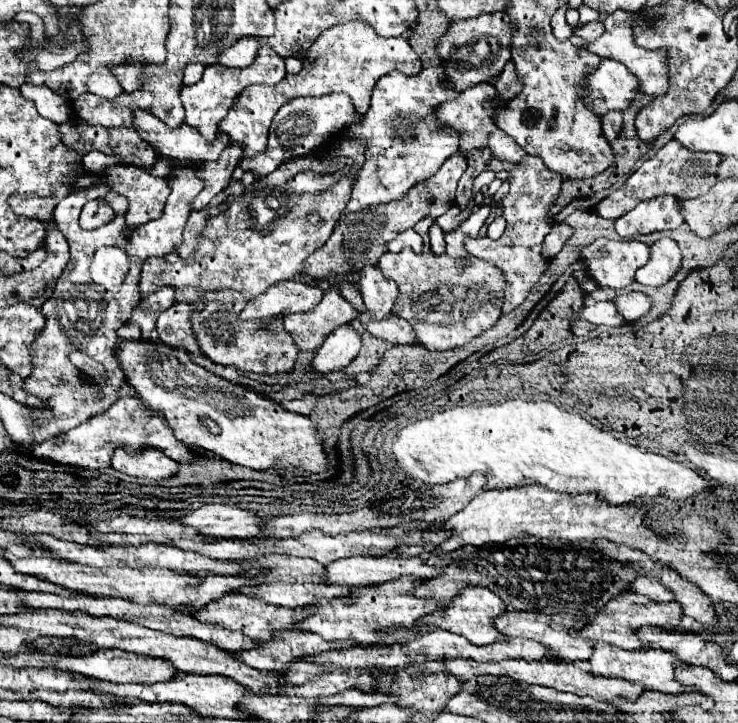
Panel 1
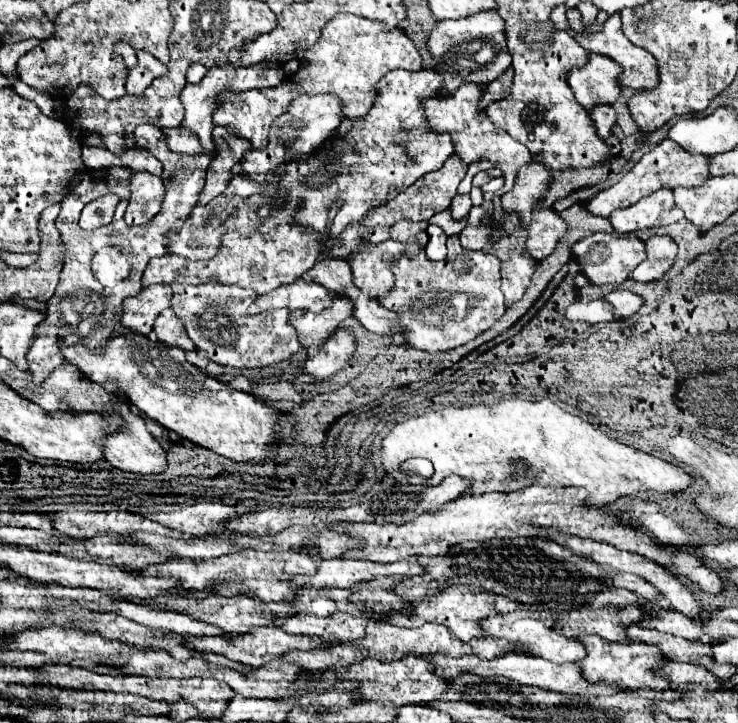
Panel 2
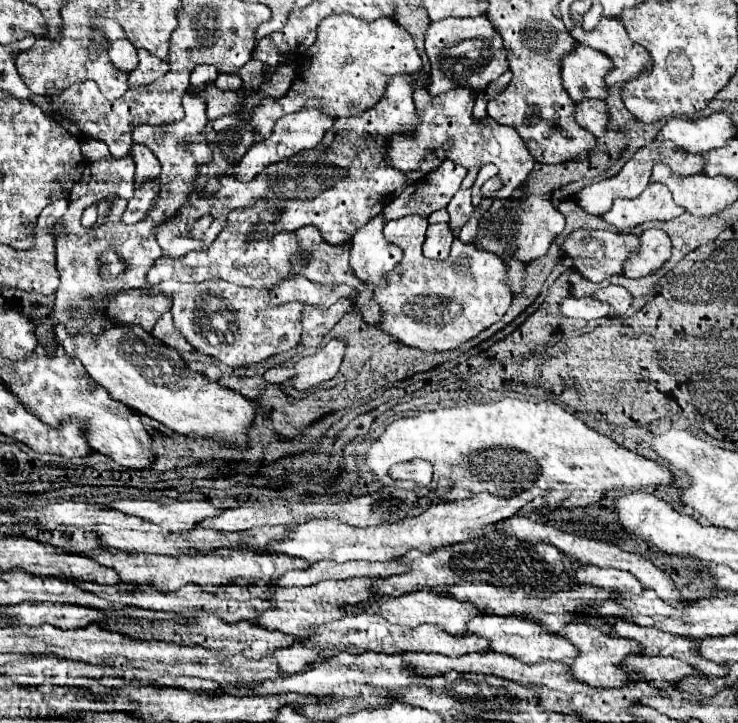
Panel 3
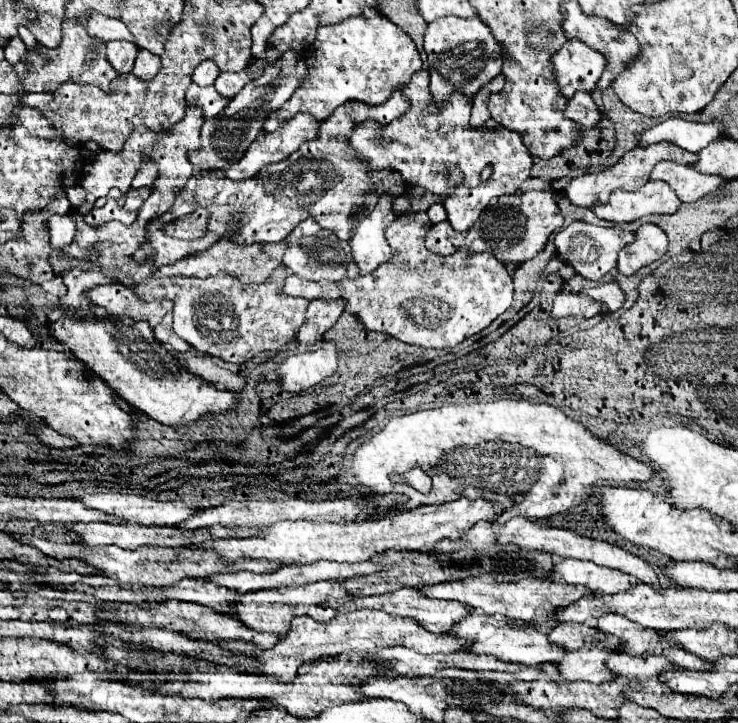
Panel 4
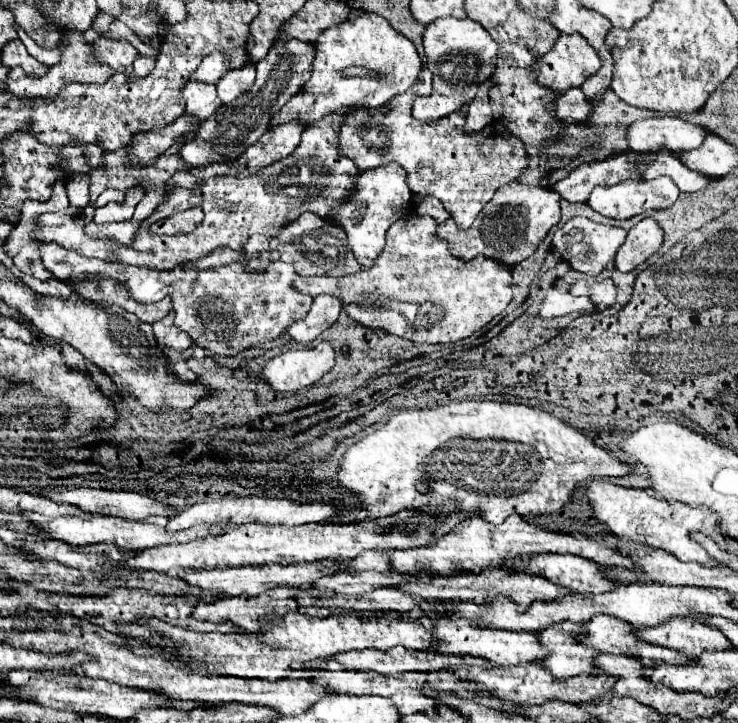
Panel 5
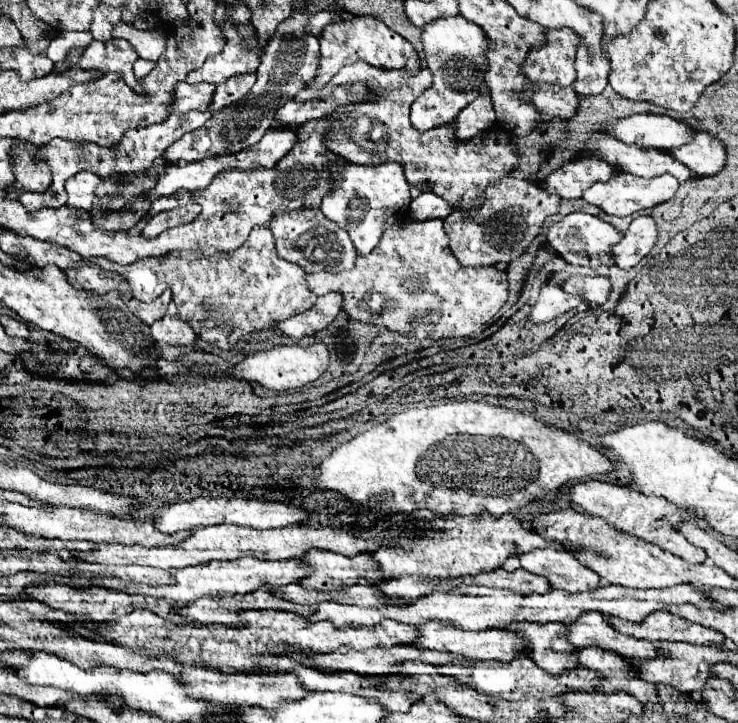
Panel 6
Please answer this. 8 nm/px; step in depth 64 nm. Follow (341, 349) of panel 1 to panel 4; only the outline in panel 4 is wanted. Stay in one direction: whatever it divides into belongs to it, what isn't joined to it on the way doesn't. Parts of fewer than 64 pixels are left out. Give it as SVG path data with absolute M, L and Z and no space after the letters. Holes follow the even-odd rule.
M322 342L322 346L314 352L292 354L282 360L274 374L278 376L278 384L288 392L302 392L336 370L336 346L332 342Z

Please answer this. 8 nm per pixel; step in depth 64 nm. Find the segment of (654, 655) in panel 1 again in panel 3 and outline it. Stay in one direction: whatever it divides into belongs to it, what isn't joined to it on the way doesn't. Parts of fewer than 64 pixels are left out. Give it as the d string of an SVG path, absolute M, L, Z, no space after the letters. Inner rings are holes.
M580 622L566 624L562 638L566 638L570 644L574 644L578 648L578 656L572 658L570 664L568 664L570 674L576 680L580 680L584 684L590 684L594 688L600 688L600 686L624 686L628 680L642 680L640 676L626 674L622 668L618 668L622 658L626 658L630 654L640 654L640 646L634 640L604 636L598 628L594 628L590 624L580 624Z

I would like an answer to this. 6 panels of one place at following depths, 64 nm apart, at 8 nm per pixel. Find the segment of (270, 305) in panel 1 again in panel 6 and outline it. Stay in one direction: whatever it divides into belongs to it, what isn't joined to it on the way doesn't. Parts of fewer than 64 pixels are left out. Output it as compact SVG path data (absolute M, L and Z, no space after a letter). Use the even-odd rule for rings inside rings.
M406 220L398 222L382 234L380 244L366 256L358 254L356 264L348 272L316 272L306 276L308 286L316 296L328 294L332 290L342 292L342 308L348 316L384 326L402 336L412 336L418 340L432 338L452 338L452 336L470 336L488 324L496 312L504 306L508 298L508 280L504 268L484 266L484 268L462 268L448 248L448 238L442 226L442 220Z

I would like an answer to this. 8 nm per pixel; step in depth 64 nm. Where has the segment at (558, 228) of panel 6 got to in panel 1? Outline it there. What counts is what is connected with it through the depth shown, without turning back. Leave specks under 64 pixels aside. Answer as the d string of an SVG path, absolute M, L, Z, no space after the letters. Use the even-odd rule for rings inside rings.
M598 238L580 250L590 278L598 286L620 290L634 282L636 268L648 262L650 250L638 240Z

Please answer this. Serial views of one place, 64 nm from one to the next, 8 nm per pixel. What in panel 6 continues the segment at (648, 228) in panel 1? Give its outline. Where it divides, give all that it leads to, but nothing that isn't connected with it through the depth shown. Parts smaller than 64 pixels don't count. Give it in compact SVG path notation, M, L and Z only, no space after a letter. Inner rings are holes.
M616 172L616 176L612 176L610 180L592 184L584 192L584 200L600 206L606 214L628 216L628 214L634 214L638 210L652 208L652 206L656 206L664 200L670 200L674 196L676 188L678 188L678 180L668 172L660 174L660 176L652 176L652 178L640 178L640 176L634 176L634 174L628 174L628 172Z

